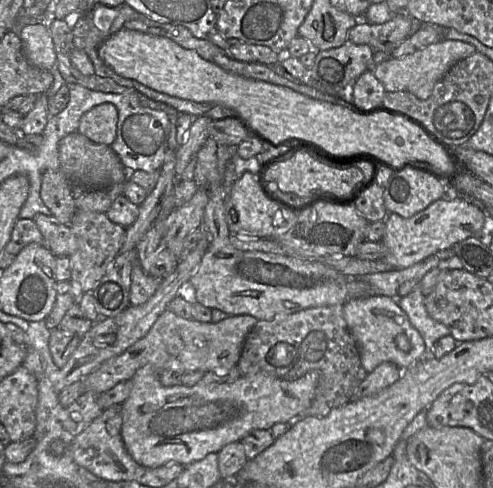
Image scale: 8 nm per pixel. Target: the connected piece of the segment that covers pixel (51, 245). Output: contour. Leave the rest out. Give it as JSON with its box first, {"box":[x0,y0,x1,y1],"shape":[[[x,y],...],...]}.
{"box":[32,214,77,257],"shape":[[[37,214],[32,220],[43,235],[47,248],[56,257],[69,257],[75,252],[77,242],[69,224],[44,214]]]}

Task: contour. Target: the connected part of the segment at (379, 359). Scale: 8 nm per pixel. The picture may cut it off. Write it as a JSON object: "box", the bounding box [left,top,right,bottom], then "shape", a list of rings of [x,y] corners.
{"box":[343,295,426,373],"shape":[[[383,295],[351,298],[344,303],[343,314],[357,343],[361,364],[367,373],[385,361],[405,370],[426,357],[424,339],[412,326],[395,298]]]}

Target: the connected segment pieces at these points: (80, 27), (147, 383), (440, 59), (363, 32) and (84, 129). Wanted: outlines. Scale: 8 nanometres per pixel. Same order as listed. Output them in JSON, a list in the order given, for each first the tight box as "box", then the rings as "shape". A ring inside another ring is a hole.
[{"box":[71,2,147,80],"shape":[[[125,2],[119,6],[110,7],[99,3],[95,6],[92,10],[85,12],[85,13],[78,13],[74,18],[71,19],[71,29],[73,34],[73,47],[84,51],[90,58],[94,66],[94,73],[97,76],[101,76],[103,78],[112,77],[122,78],[123,80],[127,80],[127,78],[123,78],[122,76],[115,73],[99,56],[99,47],[100,45],[110,36],[118,32],[120,29],[124,27],[124,23],[130,20],[147,20],[147,16],[137,12],[132,7],[127,5]]]},{"box":[121,364,319,468],"shape":[[[147,364],[139,368],[131,378],[132,389],[122,403],[121,437],[129,454],[142,466],[156,468],[170,463],[186,466],[203,459],[211,452],[219,452],[231,442],[241,441],[252,430],[270,430],[276,423],[292,423],[302,417],[315,397],[319,378],[318,370],[310,370],[293,381],[267,373],[256,373],[241,376],[232,383],[197,383],[194,386],[179,384],[167,387],[161,384],[153,366]]]},{"box":[371,39,477,100],"shape":[[[442,39],[412,54],[392,58],[388,57],[371,69],[375,77],[383,84],[386,92],[408,91],[421,100],[428,99],[433,88],[445,74],[460,60],[477,52],[476,48],[460,40]]]},{"box":[347,12,413,53],"shape":[[[397,12],[383,24],[358,20],[348,32],[347,39],[355,44],[371,46],[374,52],[388,53],[397,48],[412,33],[413,18],[406,12]]]},{"box":[77,103,117,146],"shape":[[[103,103],[82,115],[77,132],[94,143],[110,146],[116,138],[117,121],[117,108],[111,103]]]}]

